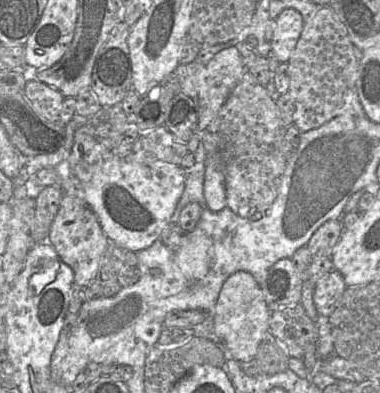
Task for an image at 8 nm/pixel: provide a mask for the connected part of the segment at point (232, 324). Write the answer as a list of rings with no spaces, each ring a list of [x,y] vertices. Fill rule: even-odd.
[[[237,271],[224,282],[214,307],[213,337],[224,349],[227,359],[242,363],[256,357],[256,354],[269,330],[269,311],[263,292],[255,278],[247,271]]]

